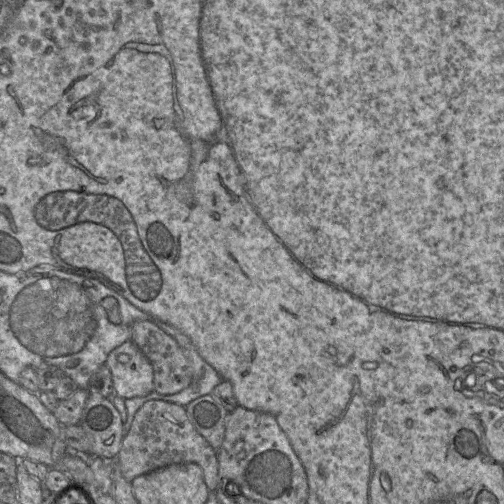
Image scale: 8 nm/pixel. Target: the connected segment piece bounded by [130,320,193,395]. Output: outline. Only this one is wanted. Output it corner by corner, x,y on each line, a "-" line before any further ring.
152,320
137,321
131,328
131,340
151,363
154,371
154,391
161,395
172,395
187,388
193,380
193,369
189,358
174,338
165,333

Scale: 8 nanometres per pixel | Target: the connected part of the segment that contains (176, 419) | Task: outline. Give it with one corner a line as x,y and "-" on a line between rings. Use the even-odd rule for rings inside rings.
164,400
146,402
135,414
130,431
124,436
117,456
121,474
128,480
175,464
195,463
203,471
210,492
219,485
217,451
196,431
186,409

